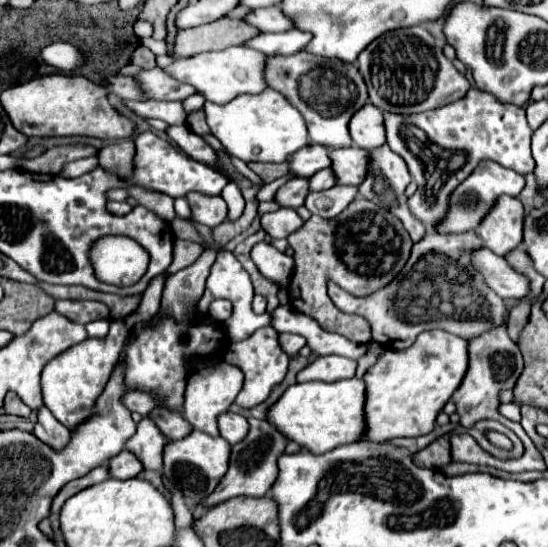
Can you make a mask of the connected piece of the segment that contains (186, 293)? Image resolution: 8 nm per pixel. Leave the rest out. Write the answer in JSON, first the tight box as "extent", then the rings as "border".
{"extent":[161,246,219,320],"border":[[[207,246],[191,266],[167,278],[163,300],[161,300],[161,312],[171,312],[179,320],[191,312],[193,304],[197,304],[203,294],[207,274],[217,254],[219,254],[217,246]]]}

